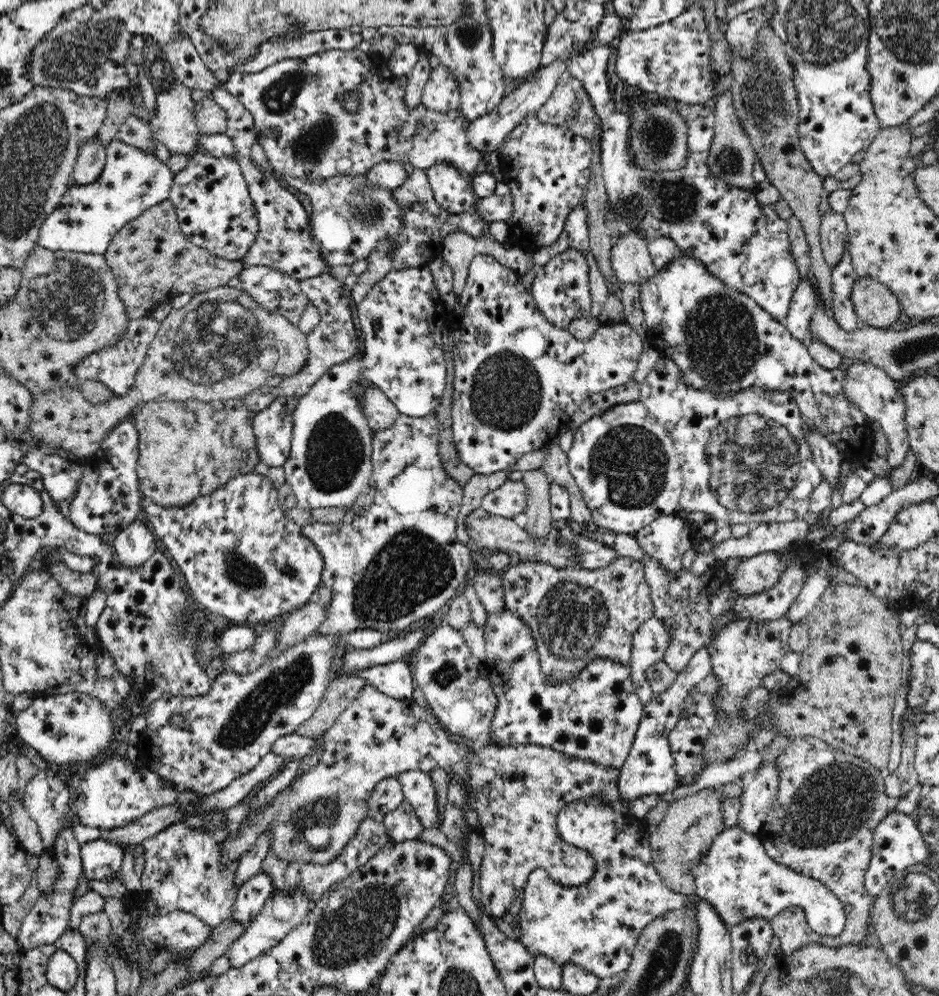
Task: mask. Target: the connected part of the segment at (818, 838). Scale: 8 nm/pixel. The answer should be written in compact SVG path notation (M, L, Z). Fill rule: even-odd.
M810 736L796 737L782 750L782 754L775 762L779 768L779 787L769 810L770 814L765 818L766 826L761 828L762 832L766 832L766 840L763 842L766 853L774 862L789 866L792 870L824 884L840 898L841 904L845 906L847 918L842 934L837 937L822 937L808 926L807 916L802 908L795 906L784 908L770 921L773 933L780 941L782 954L789 955L810 943L837 949L865 939L872 939L866 938L865 934L868 934L866 930L870 930L867 920L876 896L868 892L865 886L865 874L871 861L874 829L890 811L889 796L886 795L884 788L884 777L880 775L880 770L874 768L867 760L848 755Z

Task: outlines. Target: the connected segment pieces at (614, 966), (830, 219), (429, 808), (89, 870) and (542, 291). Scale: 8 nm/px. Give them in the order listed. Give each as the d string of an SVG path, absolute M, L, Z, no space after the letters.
M603 794L602 796L584 796L584 798L578 798L578 800L568 803L564 808L562 808L562 810L560 810L557 816L557 831L559 832L559 835L564 841L569 842L578 848L584 849L592 855L592 858L595 860L595 872L592 875L592 878L590 878L590 880L585 884L572 887L556 883L544 868L537 868L534 872L529 874L530 880L528 880L526 888L523 889L524 899L518 917L518 924L520 924L520 930L522 930L522 932L519 933L520 936L518 939L522 941L522 944L528 949L528 952L533 957L536 956L536 954L545 954L546 956L549 956L551 960L557 962L560 967L562 967L562 964L566 964L566 962L573 962L578 966L586 968L598 978L610 978L610 976L614 976L614 974L618 974L618 972L622 972L622 970L626 970L628 966L630 966L632 953L636 948L636 943L638 942L644 927L648 926L649 922L669 913L670 910L674 910L674 908L693 908L694 898L673 892L668 888L668 886L664 885L662 877L655 869L651 857L650 829L651 825L645 822L644 819L638 819L631 815L622 817L620 814L616 813L607 798L604 798Z
M829 208L821 216L821 247L824 251L824 259L830 267L840 262L844 253L844 244L847 240L847 222L842 213Z
M411 770L399 774L397 778L403 786L405 801L412 805L416 817L418 817L420 823L422 823L422 828L428 828L428 830L430 830L430 828L438 829L440 825L439 822L442 819L439 818L439 803L429 773L421 770Z
M97 838L80 846L83 875L89 880L103 881L120 872L125 848Z
M573 246L566 248L544 267L537 268L529 291L544 318L558 328L568 329L572 320L590 315L592 297L589 287L589 265L585 254Z

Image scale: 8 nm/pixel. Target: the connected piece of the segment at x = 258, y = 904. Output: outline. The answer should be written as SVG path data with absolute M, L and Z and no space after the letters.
M260 872L250 878L240 890L237 890L238 894L230 919L246 928L249 922L260 914L272 890L272 880L266 873Z

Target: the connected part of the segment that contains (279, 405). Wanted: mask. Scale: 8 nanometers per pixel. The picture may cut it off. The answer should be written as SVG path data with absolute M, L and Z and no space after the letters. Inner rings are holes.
M280 396L253 420L260 460L272 467L282 467L288 460L293 439L293 416L298 396Z

